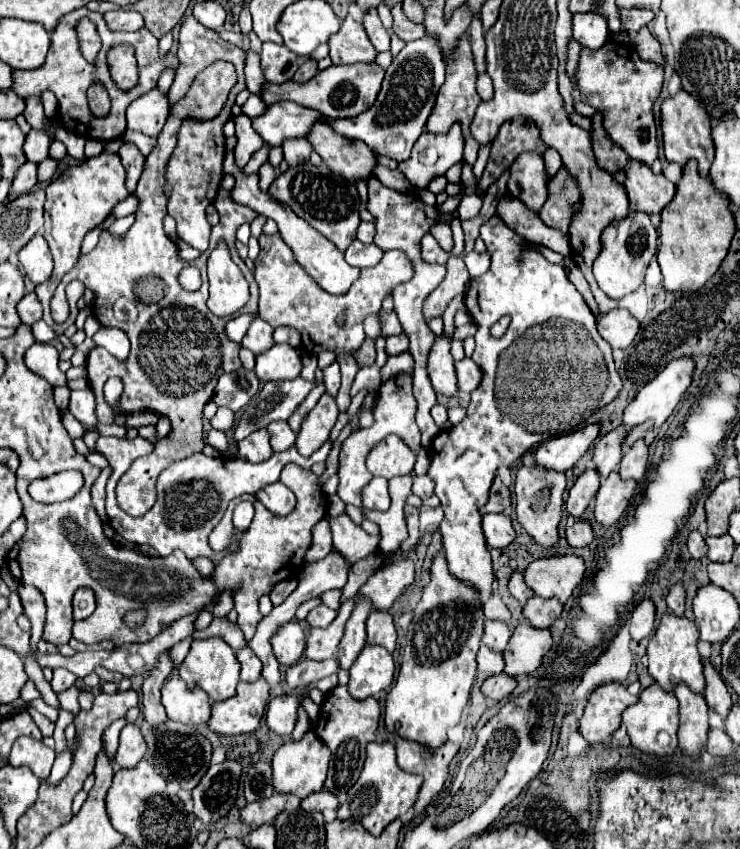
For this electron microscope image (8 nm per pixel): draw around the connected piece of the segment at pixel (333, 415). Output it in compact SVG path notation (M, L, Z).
M324 393L316 403L316 407L312 409L312 413L304 417L300 433L296 435L296 449L300 455L310 457L316 449L324 445L324 441L330 437L332 427L336 425L338 413L340 411L336 407L334 397Z

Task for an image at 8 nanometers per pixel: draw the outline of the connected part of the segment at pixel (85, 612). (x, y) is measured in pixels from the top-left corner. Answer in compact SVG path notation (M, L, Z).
M82 587L74 593L74 601L72 601L72 607L74 607L74 619L86 619L94 613L96 609L96 599L94 599L94 591L88 589L88 587Z

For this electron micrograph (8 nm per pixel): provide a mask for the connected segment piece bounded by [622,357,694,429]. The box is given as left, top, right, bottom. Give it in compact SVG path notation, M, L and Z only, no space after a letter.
M682 357L682 359L672 361L654 381L650 381L648 385L644 385L638 391L636 399L624 409L622 425L628 427L628 429L632 429L632 427L636 427L636 425L652 419L654 421L654 427L660 427L670 417L670 413L674 411L674 407L678 405L682 393L688 389L690 381L692 381L692 371L694 371L694 363L692 363L690 357Z

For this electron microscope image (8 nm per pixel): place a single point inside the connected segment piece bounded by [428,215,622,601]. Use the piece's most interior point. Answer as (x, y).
(519, 402)

